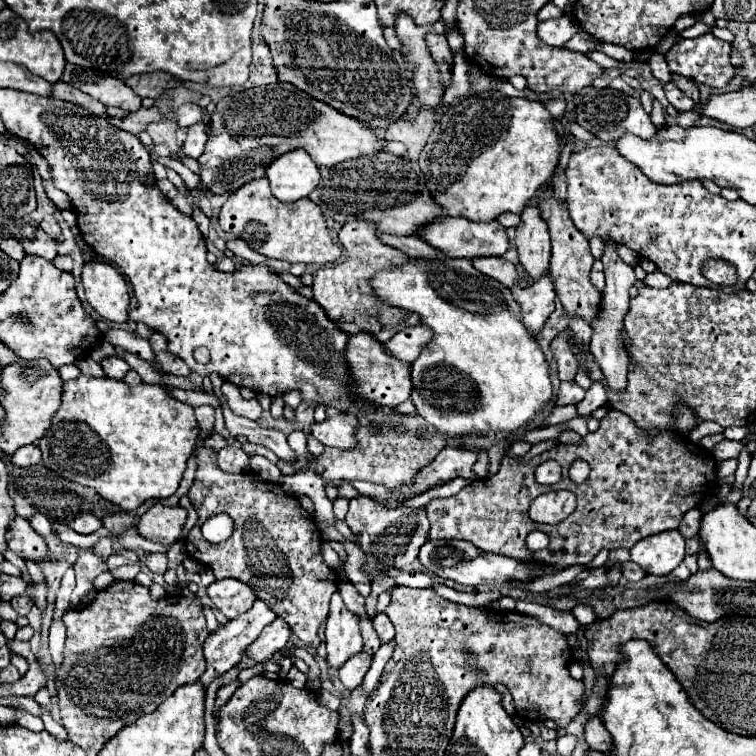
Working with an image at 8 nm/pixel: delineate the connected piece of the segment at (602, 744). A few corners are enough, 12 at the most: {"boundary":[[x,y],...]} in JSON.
{"boundary":[[593,714],[587,716],[587,744],[607,752],[609,732]]}

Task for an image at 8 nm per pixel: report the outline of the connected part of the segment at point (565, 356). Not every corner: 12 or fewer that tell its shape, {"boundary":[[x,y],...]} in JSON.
{"boundary":[[561,330],[551,352],[557,360],[559,378],[573,380],[577,356],[571,350],[571,330]]}

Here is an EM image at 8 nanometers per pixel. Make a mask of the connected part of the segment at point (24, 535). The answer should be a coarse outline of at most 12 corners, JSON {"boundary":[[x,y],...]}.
{"boundary":[[19,516],[7,532],[9,550],[35,564],[49,556],[45,540]]}

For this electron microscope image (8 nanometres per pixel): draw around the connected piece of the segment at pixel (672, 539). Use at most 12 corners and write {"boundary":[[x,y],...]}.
{"boundary":[[667,530],[639,540],[631,560],[669,574],[685,558],[685,538]]}

